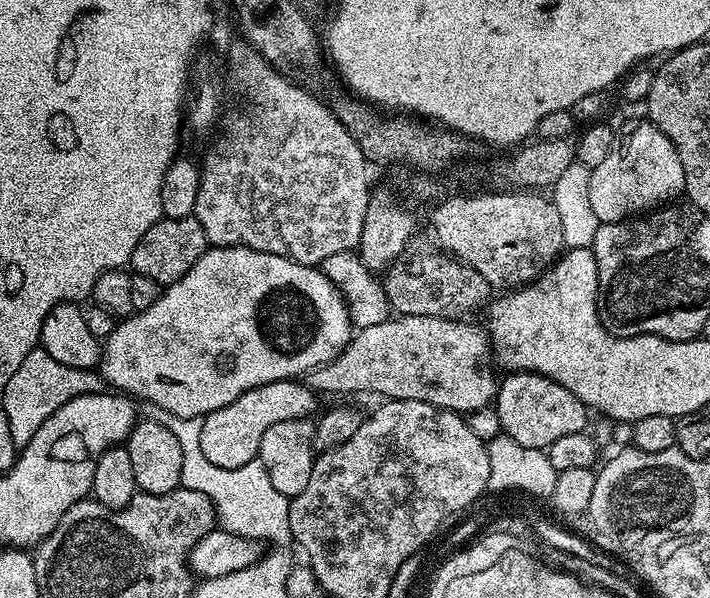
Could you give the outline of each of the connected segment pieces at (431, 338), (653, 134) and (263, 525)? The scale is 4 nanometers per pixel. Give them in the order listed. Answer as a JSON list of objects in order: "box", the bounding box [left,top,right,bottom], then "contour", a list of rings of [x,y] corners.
[{"box":[306,315,498,414],"contour":[[[393,315],[386,322],[378,322],[378,326],[366,326],[365,328],[359,329],[353,335],[351,342],[329,364],[323,364],[321,368],[315,368],[314,371],[307,373],[306,383],[317,394],[323,394],[323,392],[377,392],[380,398],[384,400],[417,400],[418,402],[426,402],[435,408],[445,408],[447,412],[457,414],[477,412],[478,410],[489,407],[495,401],[498,376],[492,373],[494,364],[490,357],[493,355],[493,350],[488,339],[487,331],[481,325],[479,328],[476,324],[463,324],[464,322],[460,318],[444,319],[442,317]]]},{"box":[589,120,685,223],"contour":[[[641,120],[618,130],[605,161],[593,165],[589,199],[597,223],[629,219],[665,205],[684,192],[685,171],[673,143],[651,121]]]},{"box":[138,403,293,550],"contour":[[[141,403],[138,408],[139,415],[150,422],[164,424],[174,438],[178,438],[178,446],[182,446],[182,478],[181,485],[193,488],[206,494],[213,502],[214,512],[219,525],[226,532],[236,533],[240,537],[259,540],[274,544],[278,549],[284,550],[293,545],[292,531],[289,528],[289,506],[291,501],[279,494],[270,483],[265,466],[257,458],[246,465],[236,468],[214,466],[209,462],[206,454],[202,454],[200,445],[199,419],[178,418],[170,414],[170,410],[162,410],[162,406]]]}]

